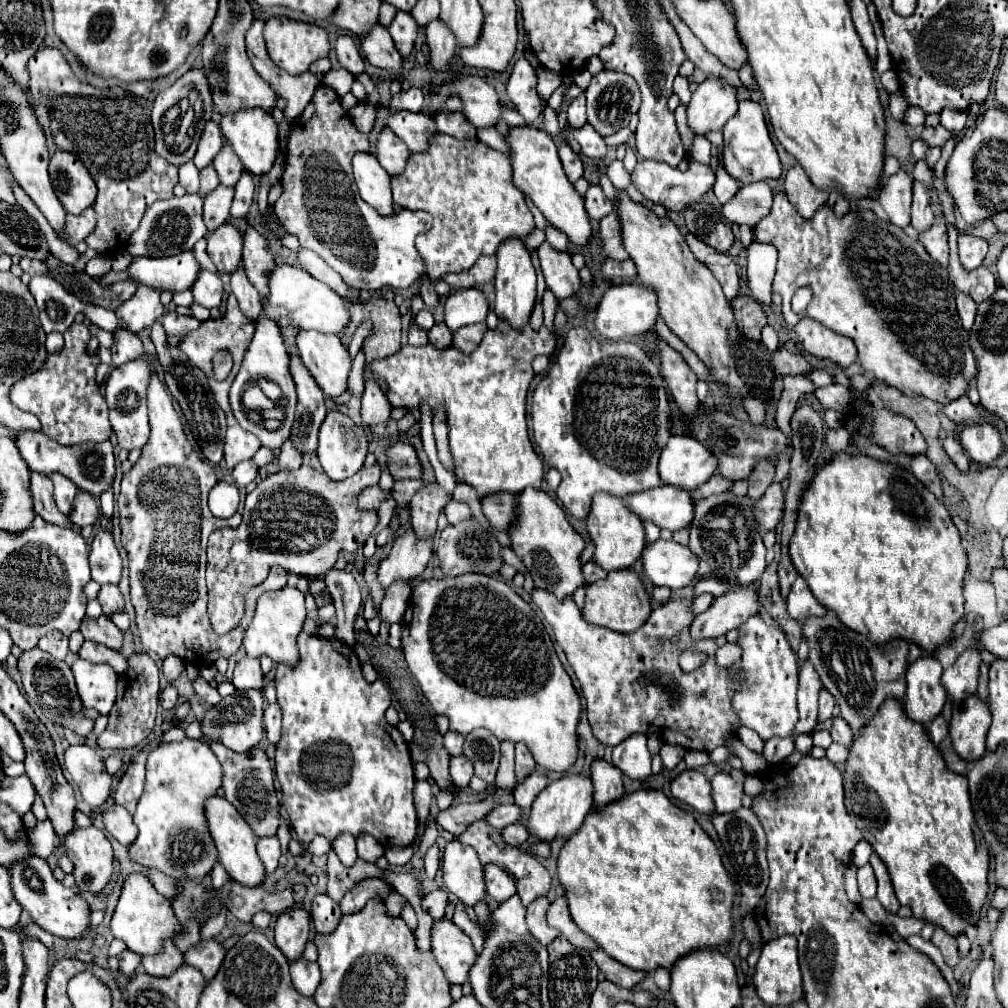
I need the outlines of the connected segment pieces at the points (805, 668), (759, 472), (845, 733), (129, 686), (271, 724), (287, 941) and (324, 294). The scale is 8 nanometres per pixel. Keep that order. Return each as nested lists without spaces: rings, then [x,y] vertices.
[[[808,661],[800,669],[800,687],[798,687],[798,723],[794,727],[794,735],[810,735],[818,723],[818,693],[820,693],[820,677],[812,671],[812,663]]]
[[[762,461],[756,467],[756,471],[748,477],[748,497],[752,501],[758,501],[764,495],[766,487],[772,483],[772,477],[774,477],[774,467],[770,463]]]
[[[834,717],[834,725],[832,725],[832,729],[830,729],[830,735],[832,735],[834,743],[844,745],[846,749],[850,749],[852,741],[854,741],[854,733],[852,733],[852,729],[850,729],[848,725],[844,725],[840,717]]]
[[[134,655],[128,659],[130,669],[118,679],[118,699],[108,715],[108,727],[102,735],[98,735],[98,745],[102,749],[132,749],[140,745],[148,737],[154,727],[158,709],[159,670],[150,655]]]
[[[268,705],[264,711],[264,731],[266,731],[266,739],[270,745],[276,747],[276,743],[280,741],[280,707],[278,705]]]
[[[290,907],[280,913],[274,933],[276,947],[284,953],[288,961],[296,961],[302,957],[310,937],[310,915],[300,907]]]
[[[278,265],[268,277],[268,287],[270,287],[270,295],[268,299],[264,299],[264,309],[274,319],[288,317],[294,319],[294,323],[302,329],[316,329],[322,333],[336,333],[336,335],[344,333],[344,329],[350,323],[350,311],[344,299],[336,291],[332,291],[326,283],[314,279],[304,269]]]

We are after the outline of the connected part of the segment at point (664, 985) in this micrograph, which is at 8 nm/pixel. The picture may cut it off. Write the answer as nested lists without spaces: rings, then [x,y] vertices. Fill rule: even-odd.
[[[656,969],[656,973],[652,973],[652,977],[654,977],[656,985],[658,985],[664,993],[670,991],[670,973],[668,973],[666,969]]]

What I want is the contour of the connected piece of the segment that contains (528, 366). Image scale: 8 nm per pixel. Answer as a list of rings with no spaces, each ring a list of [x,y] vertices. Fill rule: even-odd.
[[[500,321],[494,331],[488,331],[472,355],[462,355],[458,349],[436,349],[434,345],[412,347],[406,345],[398,353],[378,359],[370,365],[372,373],[386,381],[388,391],[386,397],[394,407],[416,407],[420,401],[442,403],[448,409],[448,437],[450,437],[450,453],[454,461],[456,477],[468,485],[472,485],[478,497],[486,497],[492,493],[508,491],[522,493],[526,487],[540,489],[544,479],[544,465],[540,471],[540,457],[532,449],[526,429],[526,393],[530,381],[534,379],[532,359],[534,355],[550,355],[556,349],[556,337],[542,327],[538,333],[530,327],[524,331],[510,329],[508,323]]]

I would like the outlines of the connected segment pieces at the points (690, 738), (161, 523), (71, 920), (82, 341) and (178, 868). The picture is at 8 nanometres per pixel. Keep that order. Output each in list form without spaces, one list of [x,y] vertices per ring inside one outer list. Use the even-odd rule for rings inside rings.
[[[534,589],[532,601],[540,607],[546,621],[552,625],[558,645],[564,649],[568,663],[572,665],[572,669],[582,685],[582,693],[586,697],[588,721],[590,721],[594,737],[600,743],[614,747],[622,739],[628,739],[634,733],[642,733],[642,735],[654,735],[662,743],[680,745],[686,751],[710,753],[716,747],[724,745],[728,739],[738,737],[738,727],[742,723],[732,707],[732,687],[736,687],[736,681],[732,681],[734,673],[728,667],[722,669],[716,665],[716,651],[718,651],[716,639],[690,641],[688,629],[694,621],[692,599],[670,599],[666,603],[662,603],[660,607],[656,607],[652,611],[650,619],[632,633],[618,633],[618,631],[612,631],[606,627],[588,625],[582,619],[582,613],[572,599],[564,599],[564,603],[558,603],[558,599],[554,595],[548,595],[548,591]],[[674,637],[678,637],[676,643],[672,643]],[[682,647],[706,651],[708,661],[690,673],[682,671],[678,665]]]
[[[142,355],[142,359],[154,371],[148,385],[150,439],[144,445],[138,463],[122,477],[122,489],[118,497],[122,545],[128,553],[128,559],[132,559],[132,605],[136,609],[142,645],[148,647],[150,653],[156,653],[160,659],[178,655],[192,665],[206,667],[218,657],[232,657],[240,649],[242,631],[252,621],[256,597],[264,591],[284,587],[288,571],[280,565],[274,565],[268,579],[254,587],[250,607],[244,607],[242,621],[226,635],[212,631],[206,611],[208,597],[204,581],[208,535],[220,527],[238,527],[242,517],[240,513],[234,513],[228,519],[218,519],[210,513],[208,493],[218,483],[218,477],[212,465],[202,463],[200,455],[190,445],[182,421],[174,411],[170,393],[160,381],[158,363],[146,355]],[[152,543],[156,543],[156,563],[148,563],[148,559],[152,559]],[[152,587],[156,587],[156,595],[144,595],[144,591],[152,591]]]
[[[28,857],[10,867],[12,875],[12,891],[18,903],[30,913],[32,921],[46,929],[48,933],[60,939],[82,939],[90,931],[90,905],[80,893],[74,893],[70,887],[64,887],[58,879],[54,879],[50,865],[44,859]]]
[[[74,323],[66,333],[64,333],[64,347],[58,353],[48,353],[44,365],[34,371],[32,375],[26,375],[24,379],[20,379],[18,383],[14,383],[10,387],[10,401],[22,409],[22,411],[30,411],[34,413],[40,423],[42,423],[42,433],[46,437],[56,439],[58,443],[64,445],[78,445],[78,443],[102,443],[106,439],[110,439],[112,427],[108,421],[108,407],[104,397],[98,391],[96,385],[96,367],[100,365],[100,357],[98,357],[98,349],[90,351],[88,349],[90,343],[90,329],[84,323]]]
[[[184,739],[176,743],[162,743],[158,745],[146,759],[146,783],[144,793],[138,801],[138,809],[134,813],[134,823],[138,827],[138,839],[132,843],[130,859],[144,867],[158,869],[174,879],[192,879],[202,881],[206,875],[212,873],[214,865],[218,863],[218,849],[214,839],[210,837],[208,823],[206,823],[206,801],[216,795],[222,787],[222,767],[212,753],[212,749],[194,739]]]

